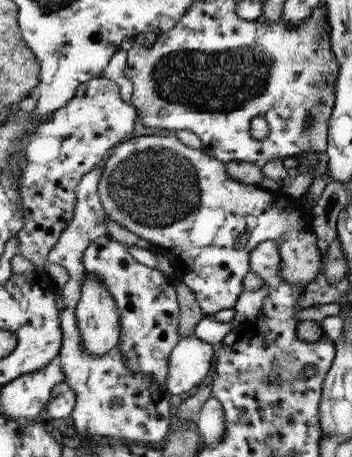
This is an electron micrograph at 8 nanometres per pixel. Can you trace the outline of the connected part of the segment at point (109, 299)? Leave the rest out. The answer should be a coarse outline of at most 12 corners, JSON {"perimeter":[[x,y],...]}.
{"perimeter":[[86,271],[76,306],[88,355],[120,343],[121,316],[108,288]]}

